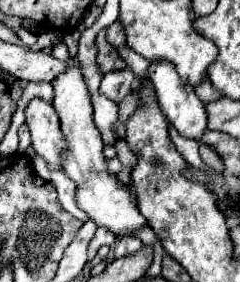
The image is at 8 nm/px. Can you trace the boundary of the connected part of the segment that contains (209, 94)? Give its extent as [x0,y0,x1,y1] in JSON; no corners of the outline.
[195,76,221,102]

